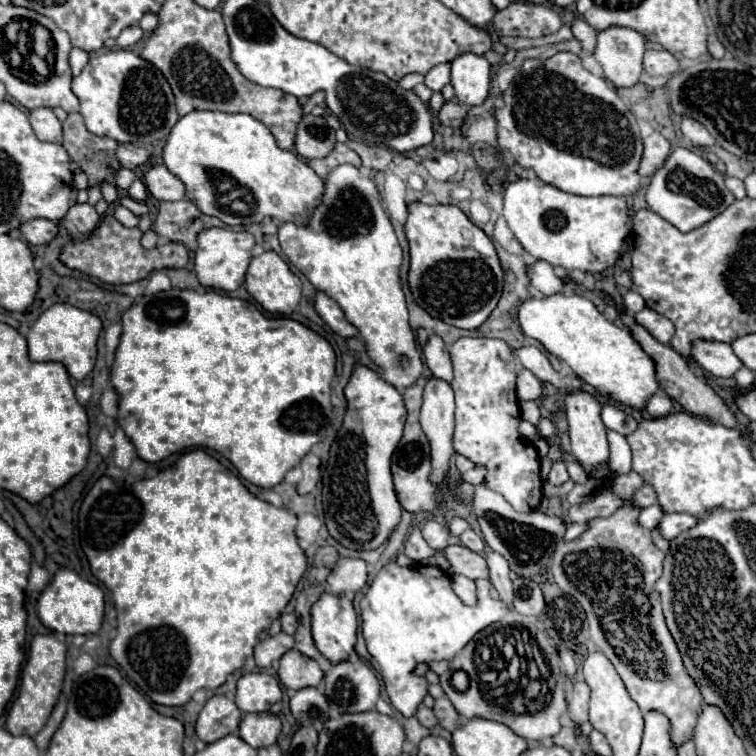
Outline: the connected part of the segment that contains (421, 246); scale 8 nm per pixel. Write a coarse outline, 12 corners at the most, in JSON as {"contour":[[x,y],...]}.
{"contour":[[408,205],[408,285],[428,315],[480,327],[504,271],[456,205]]}

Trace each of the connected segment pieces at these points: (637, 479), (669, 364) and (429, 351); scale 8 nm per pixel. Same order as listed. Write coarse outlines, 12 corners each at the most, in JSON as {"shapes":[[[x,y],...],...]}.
{"shapes":[[[638,473],[614,477],[610,489],[630,499],[644,485]],[[620,311],[658,383],[692,415],[738,425],[680,353]],[[438,335],[424,347],[426,365],[436,379],[452,381],[448,349]]]}

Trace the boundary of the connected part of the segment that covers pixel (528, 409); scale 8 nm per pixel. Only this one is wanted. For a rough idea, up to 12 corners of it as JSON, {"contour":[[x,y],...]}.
{"contour":[[520,401],[522,419],[538,423],[540,409],[534,401]]}

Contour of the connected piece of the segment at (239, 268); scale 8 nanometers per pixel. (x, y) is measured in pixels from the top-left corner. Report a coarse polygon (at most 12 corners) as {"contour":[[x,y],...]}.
{"contour":[[229,227],[198,235],[194,270],[204,287],[236,291],[254,237]]}

